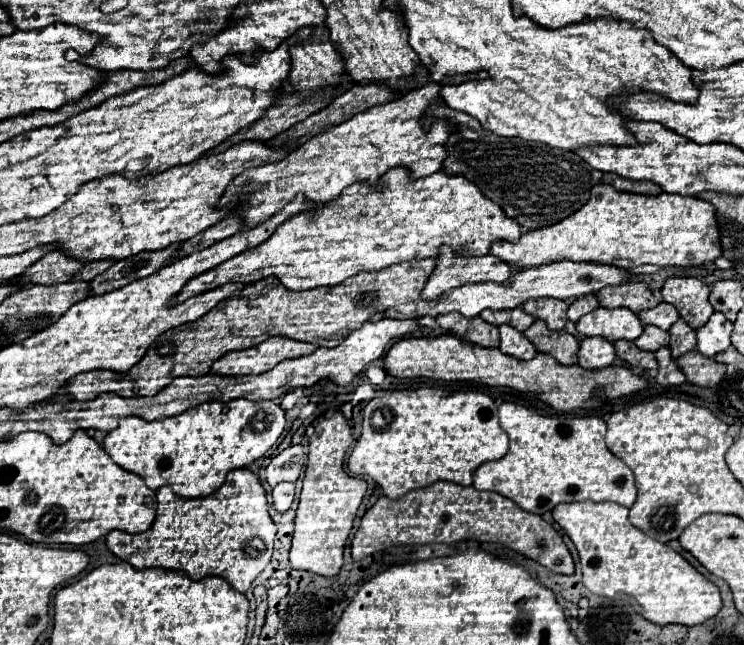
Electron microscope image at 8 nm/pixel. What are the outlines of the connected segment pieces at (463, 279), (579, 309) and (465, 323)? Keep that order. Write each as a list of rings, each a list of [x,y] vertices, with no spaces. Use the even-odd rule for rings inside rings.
[[[444,250],[438,254],[436,268],[430,274],[420,298],[432,300],[442,292],[464,284],[476,282],[504,282],[510,276],[510,266],[506,266],[500,258],[486,256],[456,256],[452,250]]]
[[[586,294],[586,296],[580,296],[572,302],[572,306],[568,308],[568,320],[572,322],[578,322],[584,314],[592,312],[594,308],[598,308],[598,300],[594,294]]]
[[[440,314],[436,322],[450,334],[460,336],[466,342],[484,346],[484,348],[498,348],[498,328],[484,322],[480,316],[466,318],[462,314]]]

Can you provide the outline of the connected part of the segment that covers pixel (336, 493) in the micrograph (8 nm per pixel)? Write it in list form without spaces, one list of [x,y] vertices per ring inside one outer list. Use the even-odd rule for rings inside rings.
[[[334,412],[332,418],[324,418],[316,430],[318,432],[312,435],[308,446],[308,466],[294,520],[296,528],[290,548],[290,564],[296,570],[336,576],[342,566],[342,552],[352,530],[354,516],[366,494],[366,480],[352,478],[344,470],[344,456],[352,444],[352,432],[342,412]]]

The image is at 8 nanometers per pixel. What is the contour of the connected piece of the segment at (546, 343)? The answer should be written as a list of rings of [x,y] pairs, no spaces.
[[[536,320],[526,332],[526,338],[536,346],[538,352],[544,352],[556,358],[560,364],[576,364],[578,362],[578,340],[568,332],[552,332],[546,322]]]

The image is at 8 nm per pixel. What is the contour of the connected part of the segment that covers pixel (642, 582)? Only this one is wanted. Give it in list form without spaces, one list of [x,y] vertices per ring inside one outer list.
[[[574,502],[574,504],[558,504],[552,510],[554,520],[560,524],[560,528],[570,536],[574,542],[580,564],[582,564],[582,576],[584,576],[584,586],[598,594],[598,596],[608,596],[612,598],[614,594],[628,594],[636,600],[636,604],[642,610],[642,616],[654,624],[666,626],[666,624],[684,624],[684,626],[696,626],[712,616],[718,614],[722,608],[722,598],[720,590],[716,584],[706,580],[694,566],[690,566],[678,552],[674,552],[670,546],[660,544],[652,540],[650,536],[644,536],[636,526],[630,524],[628,520],[628,508],[622,508],[612,502]]]

